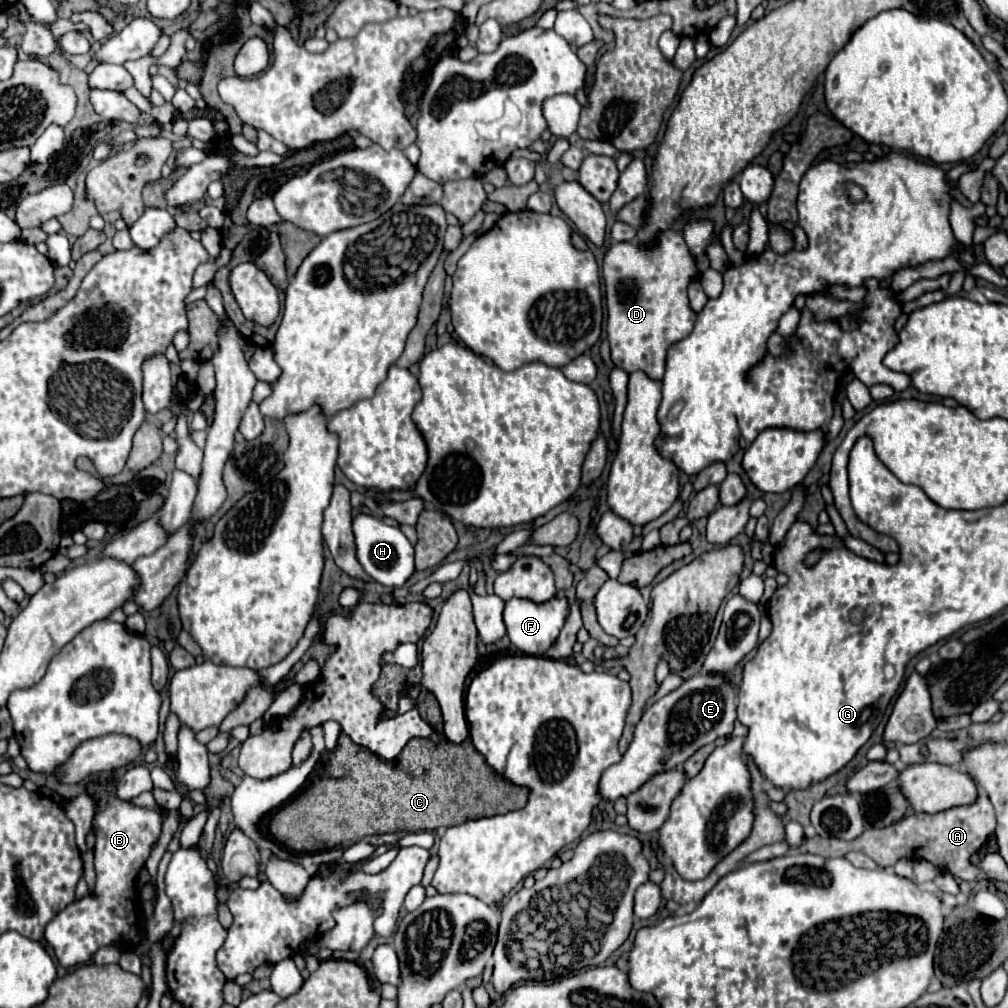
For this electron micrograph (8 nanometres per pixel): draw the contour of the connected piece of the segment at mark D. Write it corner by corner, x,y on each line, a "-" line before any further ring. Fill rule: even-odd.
674,230
660,232
658,242
650,248
632,242
616,242
608,248
602,276
608,308
606,334
614,366
626,372
642,370
652,380
662,380
668,348
686,338
696,322
686,292
696,274
694,258
686,248
684,238

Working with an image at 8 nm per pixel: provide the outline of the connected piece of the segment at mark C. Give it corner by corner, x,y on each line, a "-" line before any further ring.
340,732
336,748
322,752
322,758
314,768
310,784
306,784
304,792
300,792
290,804
270,816
268,832
290,852
316,854
326,850
326,846
348,848
364,836
400,830
438,830
476,818
520,810
528,802
528,792
528,788
508,782
492,768
488,772
486,760
480,752
474,750
468,738
462,744
452,744
448,740
438,740
438,744
434,744
434,740
410,740
396,760
382,760
368,749
354,744
344,732

